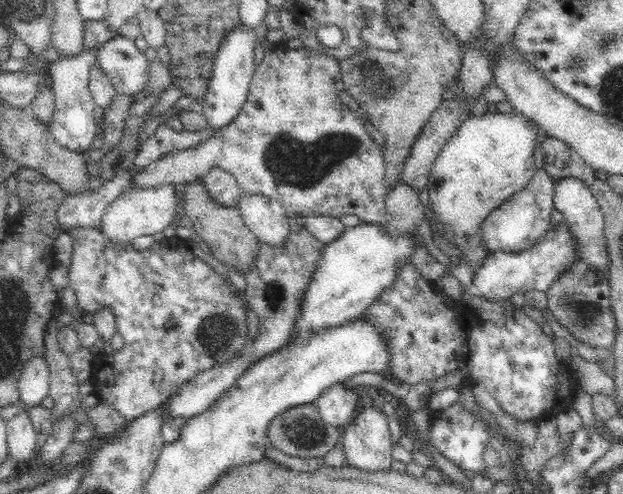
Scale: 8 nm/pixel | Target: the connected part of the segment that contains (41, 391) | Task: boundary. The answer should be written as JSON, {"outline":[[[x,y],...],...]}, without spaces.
{"outline":[[[35,354],[25,363],[19,378],[20,401],[29,407],[39,405],[50,390],[49,364],[44,355]]]}

